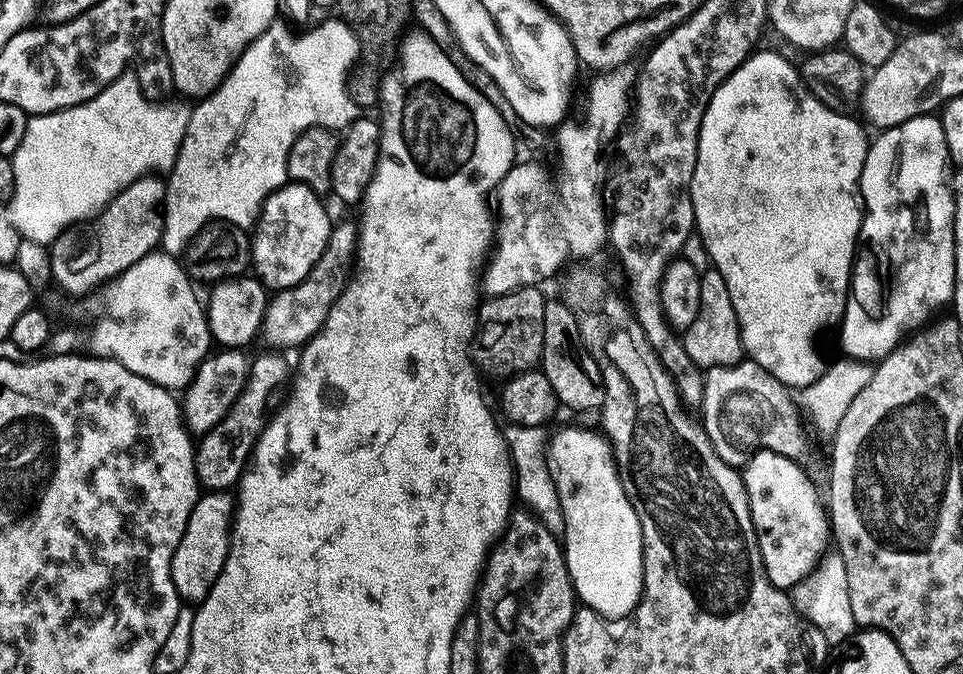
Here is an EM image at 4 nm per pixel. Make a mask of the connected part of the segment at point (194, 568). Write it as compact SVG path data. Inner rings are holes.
M205 491L199 502L190 510L190 522L186 522L186 530L182 534L182 542L178 542L178 550L174 550L174 558L170 566L172 581L181 601L199 602L205 600L218 578L222 574L222 566L228 557L228 541L232 535L232 517L234 515L234 496L231 491Z

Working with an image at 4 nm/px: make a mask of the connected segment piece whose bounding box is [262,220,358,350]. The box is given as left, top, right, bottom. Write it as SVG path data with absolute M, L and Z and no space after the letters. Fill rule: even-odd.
M344 220L335 225L328 239L328 248L318 258L314 270L298 286L279 289L269 299L268 309L264 311L264 326L262 340L269 344L272 350L282 348L299 349L307 344L312 335L326 322L326 314L330 314L330 306L340 297L342 290L347 286L350 273L354 267L356 252L356 237L358 228L355 223Z

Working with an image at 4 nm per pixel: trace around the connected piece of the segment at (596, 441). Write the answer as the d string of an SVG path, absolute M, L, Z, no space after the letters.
M574 426L566 428L551 439L548 453L548 463L552 469L556 486L560 492L561 512L564 514L564 530L562 533L562 547L564 561L568 567L568 577L572 580L572 591L576 593L579 603L585 608L593 608L605 620L622 620L631 617L635 612L641 596L644 595L644 539L642 526L638 522L638 514L634 514L634 506L630 506L630 498L626 498L620 475L616 469L616 460L612 457L612 446L599 431Z

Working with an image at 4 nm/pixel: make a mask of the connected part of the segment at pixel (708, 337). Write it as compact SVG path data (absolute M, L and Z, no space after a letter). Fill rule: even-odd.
M711 266L700 274L700 305L698 318L683 329L682 343L686 354L701 370L717 368L718 366L732 367L745 359L746 353L742 346L738 318L734 314L734 302L730 302L730 290L726 290L726 278L718 274Z

